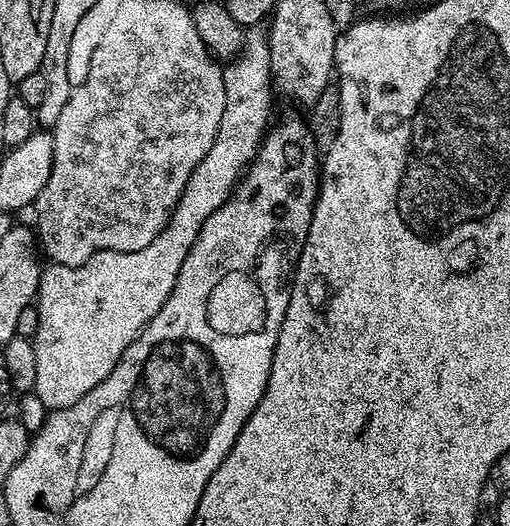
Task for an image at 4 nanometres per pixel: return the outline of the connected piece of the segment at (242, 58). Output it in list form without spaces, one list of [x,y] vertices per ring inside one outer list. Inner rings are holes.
[[[261,28],[245,30],[242,52],[230,58],[222,70],[222,78],[224,115],[220,118],[220,131],[212,139],[212,151],[192,171],[160,235],[135,253],[100,251],[83,265],[68,267],[50,263],[41,270],[36,296],[39,325],[32,338],[36,353],[33,392],[46,410],[72,407],[96,383],[108,379],[120,355],[124,355],[136,335],[164,307],[168,295],[172,295],[180,266],[188,259],[188,251],[192,251],[204,219],[212,211],[220,211],[258,154],[271,120],[270,104],[276,101],[270,80],[270,43]]]

